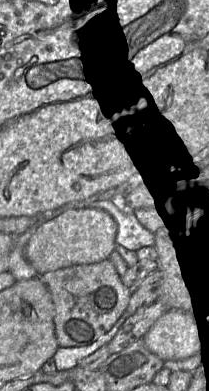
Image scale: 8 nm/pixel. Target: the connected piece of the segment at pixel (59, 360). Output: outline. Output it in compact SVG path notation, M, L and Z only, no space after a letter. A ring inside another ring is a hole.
M122 313L110 331L88 345L79 347L59 346L53 356L57 370L69 370L77 366L83 358L92 354L102 346L107 345L127 318L128 313Z

